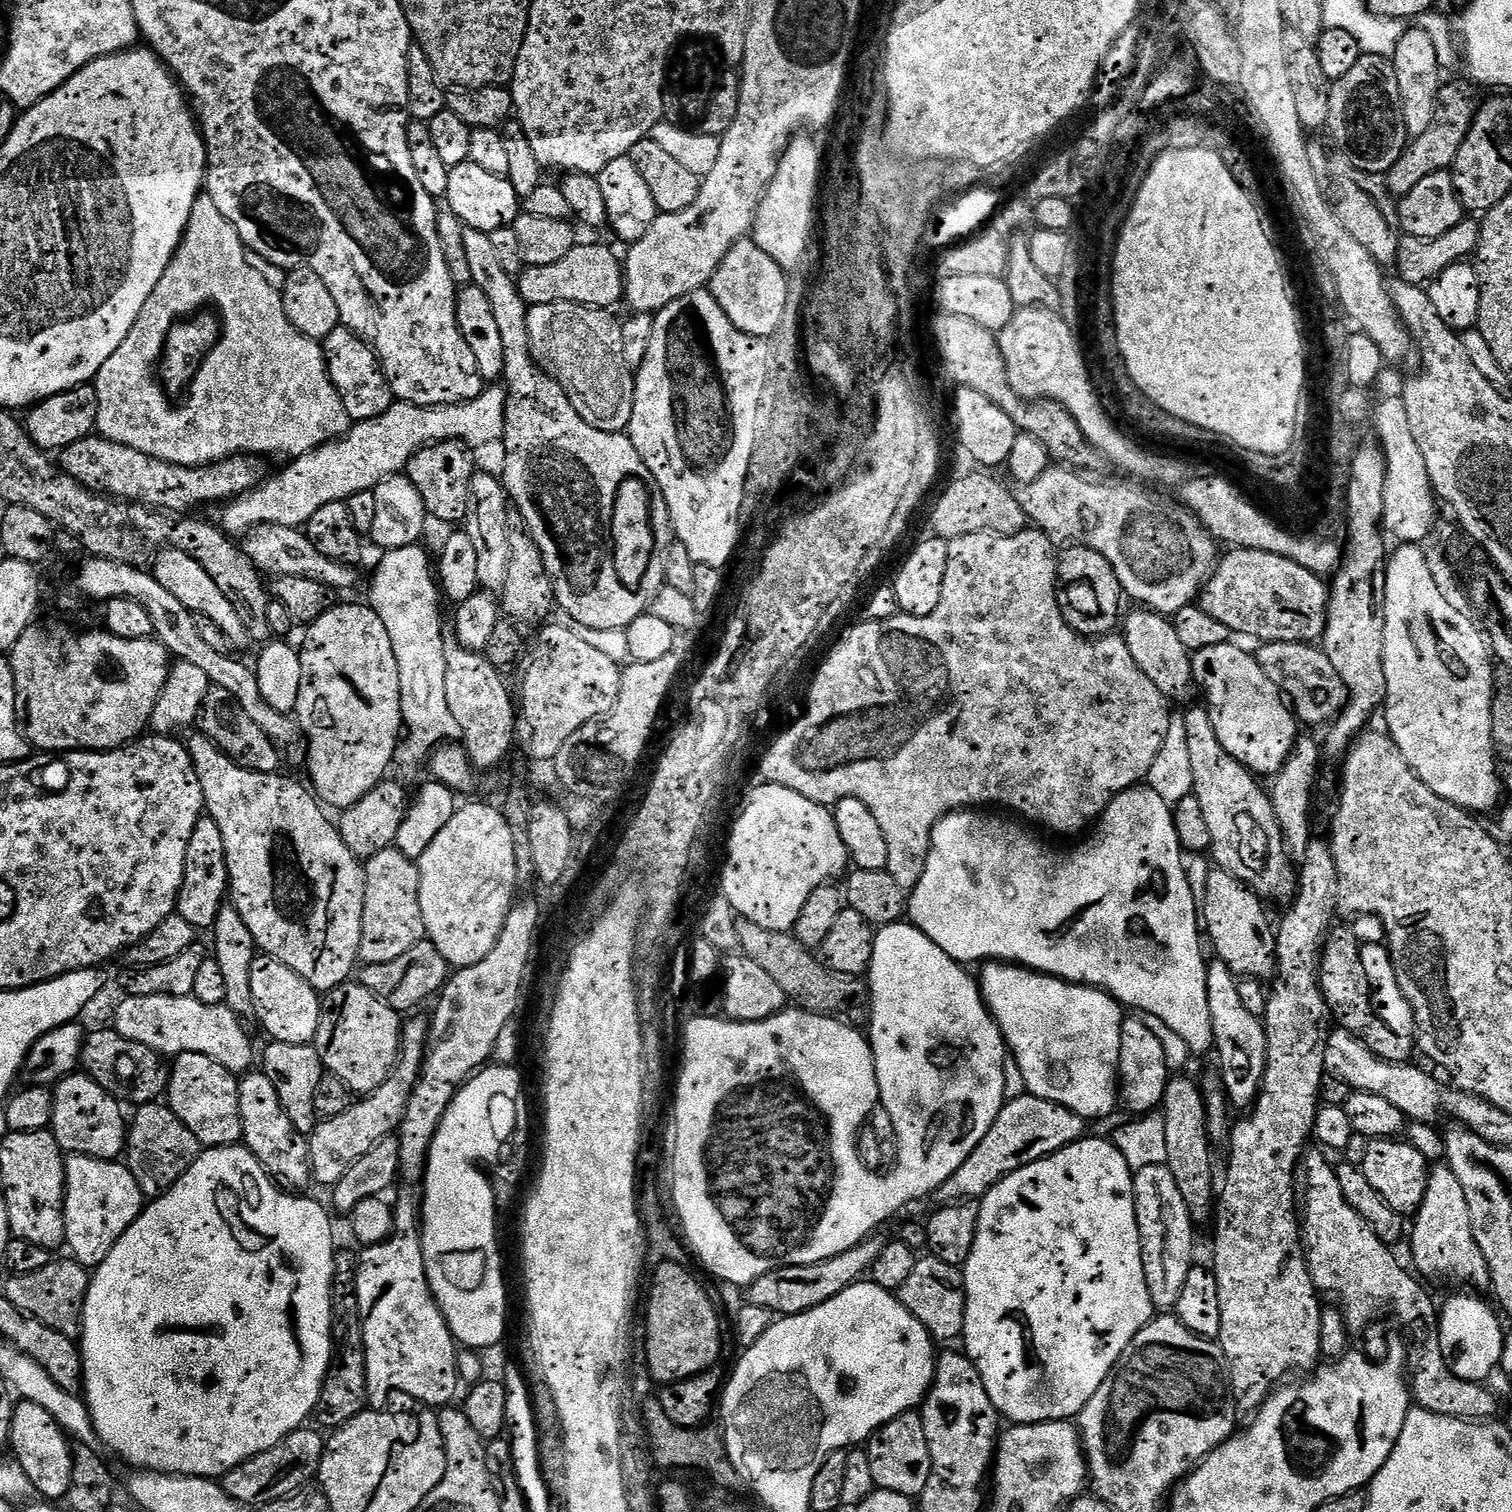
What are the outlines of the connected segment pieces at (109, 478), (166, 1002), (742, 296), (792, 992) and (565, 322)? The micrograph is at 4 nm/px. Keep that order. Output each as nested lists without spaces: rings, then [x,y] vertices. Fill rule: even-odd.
[[[93,434],[66,446],[59,453],[58,467],[65,475],[77,481],[83,488],[101,492],[125,502],[145,504],[147,508],[159,508],[166,512],[191,513],[203,504],[223,505],[253,492],[266,479],[265,461],[258,456],[241,454],[205,468],[187,468],[138,454],[118,442],[110,442],[105,436]]]
[[[124,996],[121,1001],[116,1008],[114,1030],[122,1034],[122,1038],[130,1038],[130,1042],[142,1042],[168,1058],[175,1058],[182,1052],[206,1054],[206,1058],[214,1058],[214,1062],[237,1074],[243,1074],[253,1067],[252,1040],[244,1029],[245,1021],[236,1016],[225,1003],[206,1006],[192,996]]]
[[[745,238],[732,247],[712,275],[710,291],[718,306],[726,310],[726,318],[730,318],[738,330],[751,336],[771,338],[774,330],[778,330],[778,322],[782,322],[782,314],[786,314],[786,302],[790,298],[788,276],[786,269],[778,266],[762,246]]]
[[[737,919],[739,951],[749,956],[778,986],[782,986],[785,997],[793,1005],[799,1006],[806,1012],[813,1012],[819,1016],[832,1016],[836,1020],[853,1026],[864,1026],[870,1020],[870,997],[867,983],[861,977],[850,974],[838,974],[838,970],[830,970],[823,959],[815,951],[802,942],[798,942],[795,935],[786,932],[775,932],[758,926],[758,922]]]
[[[554,302],[553,304],[534,304],[528,310],[528,333],[530,350],[542,371],[554,377],[566,390],[574,410],[603,432],[624,432],[634,414],[636,377],[634,370],[626,362],[624,353],[624,330],[621,321],[612,317],[611,311],[602,308],[588,308],[584,304]]]

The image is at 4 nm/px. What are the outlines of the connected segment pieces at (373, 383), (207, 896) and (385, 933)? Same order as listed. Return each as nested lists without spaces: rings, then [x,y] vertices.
[[[341,326],[323,340],[322,347],[324,360],[328,363],[328,373],[342,398],[342,406],[346,406],[349,421],[373,420],[390,410],[394,397],[388,380],[376,357],[376,351],[363,338]]]
[[[202,818],[198,826],[194,826],[194,834],[190,834],[190,846],[186,846],[186,870],[180,896],[176,900],[175,915],[186,918],[186,922],[190,922],[190,926],[197,930],[212,930],[229,892],[226,846],[222,842],[222,830],[218,830],[218,822]]]
[[[394,846],[374,854],[364,864],[366,902],[362,910],[361,965],[394,962],[426,939],[420,905],[420,866]]]

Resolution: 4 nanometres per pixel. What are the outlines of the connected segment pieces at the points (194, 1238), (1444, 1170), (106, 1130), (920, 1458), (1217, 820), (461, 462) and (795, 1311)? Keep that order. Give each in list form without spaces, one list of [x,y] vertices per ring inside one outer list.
[[[243,1146],[209,1148],[201,1151],[198,1159],[190,1166],[190,1170],[186,1174],[182,1174],[182,1178],[178,1178],[178,1182],[169,1192],[163,1192],[145,1207],[144,1213],[134,1222],[134,1226],[130,1226],[130,1230],[126,1230],[126,1234],[122,1234],[122,1238],[118,1238],[118,1246],[114,1246],[114,1250],[110,1250],[110,1254],[106,1259],[91,1273],[86,1302],[84,1303],[82,1339],[78,1344],[84,1358],[84,1386],[82,1392],[86,1397],[88,1412],[92,1416],[96,1433],[100,1435],[101,1445],[105,1449],[108,1447],[110,1451],[117,1452],[132,1467],[132,1470],[165,1472],[168,1476],[223,1478],[227,1472],[234,1470],[234,1466],[254,1458],[254,1454],[262,1454],[262,1450],[270,1450],[270,1446],[278,1446],[278,1442],[282,1442],[282,1438],[286,1438],[291,1432],[296,1431],[298,1428],[303,1428],[309,1423],[310,1417],[315,1413],[316,1403],[320,1397],[320,1391],[324,1385],[328,1368],[332,1365],[334,1355],[332,1351],[332,1282],[334,1280],[334,1258],[336,1257],[337,1249],[332,1248],[332,1220],[328,1217],[329,1209],[327,1207],[324,1209],[316,1200],[303,1200],[300,1196],[303,1195],[289,1194],[287,1191],[277,1187],[273,1177],[269,1176],[267,1170],[260,1165],[258,1158],[249,1148]]]
[[[1437,1163],[1429,1171],[1426,1198],[1422,1198],[1422,1206],[1414,1213],[1410,1240],[1411,1236],[1411,1267],[1425,1281],[1457,1280],[1460,1284],[1473,1284],[1484,1289],[1491,1285],[1490,1266],[1474,1240],[1474,1226],[1470,1226],[1470,1205],[1466,1203],[1466,1193],[1462,1191],[1462,1182],[1458,1182],[1454,1170],[1450,1170],[1447,1163]]]
[[[65,1076],[56,1081],[52,1092],[50,1131],[65,1154],[119,1161],[126,1152],[126,1112],[124,1116],[123,1110],[121,1101],[106,1094],[106,1090],[89,1076]]]
[[[919,1411],[904,1412],[886,1422],[867,1441],[866,1451],[877,1488],[894,1490],[894,1494],[906,1494],[913,1498],[919,1498],[922,1490],[926,1490],[926,1482],[930,1482],[932,1473],[932,1459],[930,1442],[926,1442],[924,1417]]]
[[[1207,707],[1191,708],[1183,713],[1183,718],[1190,749],[1190,766],[1194,769],[1192,795],[1198,798],[1202,811],[1206,813],[1212,843],[1210,856],[1215,867],[1236,876],[1261,898],[1291,901],[1298,888],[1298,872],[1291,864],[1293,861],[1284,843],[1271,795],[1265,789],[1263,792],[1261,781],[1243,768],[1224,749],[1222,742],[1218,742]]]
[[[443,440],[427,444],[414,458],[410,458],[406,474],[410,482],[422,494],[429,517],[444,524],[459,525],[466,518],[466,502],[470,502],[470,478],[478,471],[478,464],[472,457],[473,449],[463,440]]]
[[[866,1239],[860,1244],[855,1244],[850,1250],[834,1258],[826,1258],[822,1262],[814,1262],[806,1266],[775,1268],[772,1272],[762,1274],[762,1278],[747,1285],[747,1303],[762,1306],[780,1318],[797,1316],[806,1310],[814,1310],[814,1306],[822,1306],[830,1302],[830,1298],[842,1294],[842,1290],[846,1290],[852,1284],[861,1283],[871,1273],[872,1264],[878,1258],[878,1254],[882,1254],[885,1246],[883,1239],[876,1239]]]

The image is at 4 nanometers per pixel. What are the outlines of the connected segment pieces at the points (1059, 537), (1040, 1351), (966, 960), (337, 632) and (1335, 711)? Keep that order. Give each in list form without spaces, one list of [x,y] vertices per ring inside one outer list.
[[[1049,466],[1046,474],[1042,474],[1042,478],[1036,478],[1034,482],[1029,484],[1021,484],[1015,489],[1018,502],[1022,506],[1022,510],[1027,514],[1029,521],[1040,531],[1046,533],[1051,538],[1053,545],[1056,546],[1079,546],[1081,548],[1089,548],[1090,550],[1098,550],[1098,554],[1102,554],[1102,558],[1106,558],[1106,562],[1110,562],[1110,566],[1114,566],[1114,574],[1118,574],[1120,579],[1120,587],[1125,597],[1133,596],[1137,600],[1137,605],[1143,606],[1145,609],[1158,612],[1162,616],[1169,618],[1175,616],[1178,610],[1182,610],[1187,604],[1193,603],[1199,597],[1200,590],[1203,588],[1208,577],[1216,570],[1218,563],[1217,541],[1212,539],[1203,526],[1198,522],[1198,518],[1193,512],[1189,512],[1183,504],[1168,500],[1159,500],[1156,496],[1151,496],[1148,492],[1143,492],[1135,483],[1132,484],[1115,484],[1112,480],[1091,480],[1091,475],[1085,474],[1083,471],[1070,468],[1067,466]]]
[[[1085,1138],[1030,1166],[1022,1166],[1022,1170],[1014,1170],[1014,1174],[1002,1178],[1002,1182],[993,1186],[984,1199],[979,1201],[980,1213],[978,1230],[974,1234],[974,1250],[970,1250],[970,1258],[962,1266],[966,1293],[966,1322],[962,1348],[974,1362],[986,1386],[986,1394],[990,1394],[990,1402],[994,1402],[997,1412],[1005,1421],[1012,1424],[1037,1424],[1079,1417],[1086,1402],[1094,1398],[1098,1386],[1106,1382],[1106,1378],[1120,1363],[1130,1342],[1154,1318],[1150,1290],[1146,1286],[1146,1274],[1142,1266],[1140,1216],[1136,1210],[1133,1179],[1133,1169],[1129,1168],[1126,1158],[1122,1158],[1111,1139]]]
[[[1137,786],[1126,790],[1122,794],[1118,794],[1110,802],[1110,806],[1100,815],[1100,819],[1096,821],[1091,829],[1089,838],[1085,844],[1080,844],[1077,848],[1072,848],[1069,852],[1059,852],[1056,848],[1051,848],[1048,844],[1043,844],[1036,836],[1031,836],[1023,823],[1017,822],[1015,819],[1003,820],[1000,816],[983,816],[985,813],[980,810],[961,810],[952,812],[949,816],[943,816],[942,819],[934,826],[932,831],[932,848],[928,851],[928,861],[926,862],[926,870],[922,874],[922,878],[918,882],[918,886],[911,889],[910,895],[906,900],[906,912],[910,917],[911,923],[922,930],[922,934],[926,934],[926,938],[930,938],[934,943],[942,948],[950,956],[964,966],[970,965],[971,960],[980,960],[979,962],[1011,962],[1020,965],[1021,968],[1030,968],[1033,972],[1044,972],[1047,976],[1057,976],[1059,980],[1068,980],[1072,984],[1085,984],[1088,988],[1103,988],[1108,995],[1112,996],[1125,1009],[1137,1008],[1137,1013],[1153,1016],[1154,1018],[1162,1018],[1162,1022],[1166,1022],[1166,1026],[1170,1026],[1170,1030],[1174,1030],[1174,1034],[1178,1034],[1181,1038],[1186,1038],[1186,1046],[1192,1051],[1193,1057],[1199,1058],[1207,1052],[1213,1051],[1216,1039],[1214,1038],[1214,1030],[1210,1022],[1210,1002],[1206,998],[1206,974],[1208,973],[1208,964],[1204,960],[1204,952],[1200,949],[1200,936],[1202,940],[1202,916],[1198,911],[1198,901],[1194,898],[1192,887],[1188,881],[1188,870],[1186,867],[1186,856],[1180,846],[1180,839],[1176,833],[1174,826],[1174,818],[1172,817],[1172,808],[1162,798],[1162,794],[1158,794],[1150,786]]]
[[[337,603],[326,610],[322,618],[307,625],[305,632],[308,633],[300,652],[302,682],[294,719],[306,741],[306,769],[312,779],[311,791],[321,805],[343,810],[362,802],[362,798],[389,775],[388,767],[393,767],[404,728],[398,658],[394,658],[394,646],[390,646],[390,634],[386,634],[382,618],[378,618],[367,603]]]
[[[1274,642],[1273,644],[1261,643],[1260,649],[1255,649],[1254,655],[1258,666],[1266,670],[1266,678],[1274,682],[1280,695],[1285,697],[1299,723],[1324,724],[1339,716],[1344,704],[1348,701],[1348,691],[1326,658],[1323,647],[1311,644],[1295,644],[1294,642]]]

